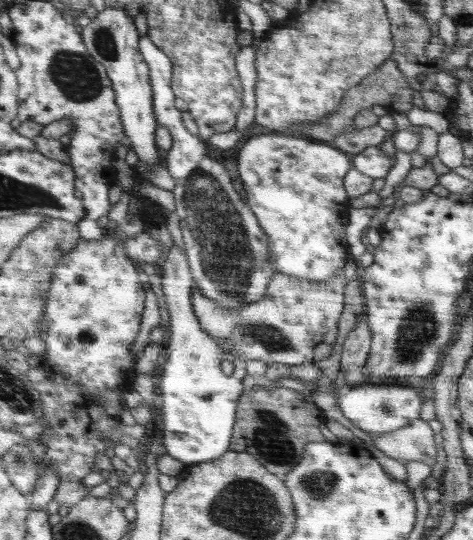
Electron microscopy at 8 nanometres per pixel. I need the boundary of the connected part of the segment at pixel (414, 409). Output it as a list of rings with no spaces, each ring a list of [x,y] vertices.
[[[362,382],[351,386],[351,390],[346,395],[340,394],[337,400],[338,408],[344,413],[346,419],[370,436],[385,434],[405,428],[420,419],[423,396],[414,388],[415,385],[369,385]]]

